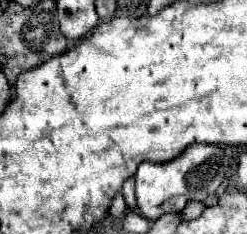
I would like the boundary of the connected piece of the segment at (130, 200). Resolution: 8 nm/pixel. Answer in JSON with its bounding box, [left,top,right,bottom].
[123,179,137,211]

